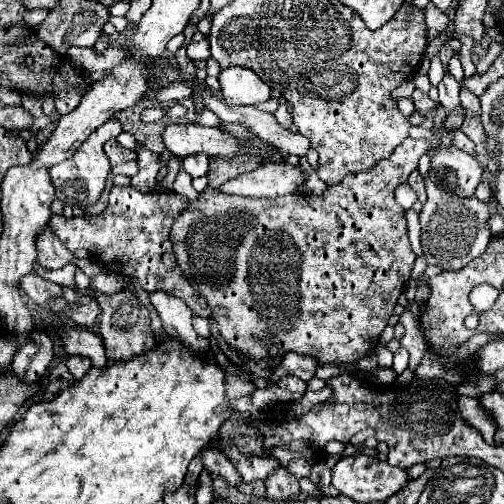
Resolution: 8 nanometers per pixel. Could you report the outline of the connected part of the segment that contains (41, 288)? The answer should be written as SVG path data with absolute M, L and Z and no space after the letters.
M35 272L27 274L27 278L23 278L23 282L19 282L19 286L21 286L21 290L25 290L25 294L33 302L37 302L39 306L45 306L45 308L49 306L51 300L55 300L55 298L59 298L63 294L59 284L47 282L47 280L39 278Z

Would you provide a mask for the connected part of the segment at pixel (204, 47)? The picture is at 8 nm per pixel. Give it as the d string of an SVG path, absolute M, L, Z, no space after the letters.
M203 38L201 42L191 42L187 46L187 56L191 60L207 60L211 54L209 54L209 42Z

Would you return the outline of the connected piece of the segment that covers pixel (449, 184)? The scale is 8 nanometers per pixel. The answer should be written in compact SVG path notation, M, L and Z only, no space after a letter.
M457 146L437 148L431 158L429 178L445 192L457 196L473 196L481 182L483 168L475 156L459 150Z

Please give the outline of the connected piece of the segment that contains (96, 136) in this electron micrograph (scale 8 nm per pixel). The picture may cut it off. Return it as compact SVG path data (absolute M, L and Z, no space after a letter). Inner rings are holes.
M107 120L103 126L99 126L79 148L77 152L61 162L61 164L55 164L51 170L49 170L49 176L51 176L51 182L55 186L55 194L57 198L63 202L63 204L69 204L73 208L85 208L85 206L91 206L99 200L101 192L103 192L103 186L105 186L105 180L107 180L107 174L109 174L109 158L103 150L103 144L115 136L119 136L123 132L121 128L121 122L119 120Z

